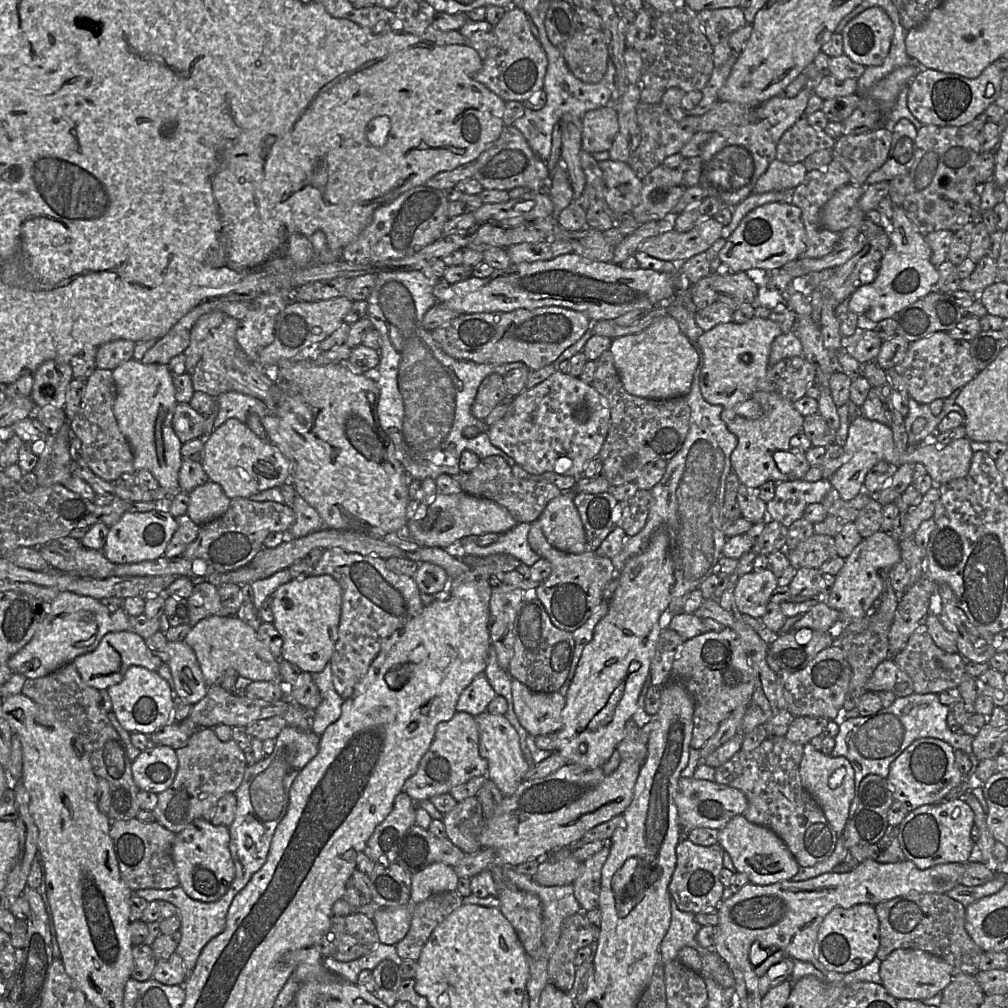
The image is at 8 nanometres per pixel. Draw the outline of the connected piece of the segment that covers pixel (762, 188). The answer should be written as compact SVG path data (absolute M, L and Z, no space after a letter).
M774 159L758 178L752 194L794 189L803 181L806 173L806 167L802 162L788 164Z

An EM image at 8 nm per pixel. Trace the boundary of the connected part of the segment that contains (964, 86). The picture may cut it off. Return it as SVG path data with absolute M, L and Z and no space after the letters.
M990 64L974 79L934 69L921 68L908 87L907 106L923 125L963 126L995 102L1001 91L1003 71Z

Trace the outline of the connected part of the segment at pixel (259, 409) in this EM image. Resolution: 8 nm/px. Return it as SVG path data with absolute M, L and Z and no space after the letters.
M235 391L223 393L215 400L218 404L219 412L213 423L214 429L220 427L230 418L235 418L245 423L249 413L255 413L259 418L272 414L272 410L261 400Z

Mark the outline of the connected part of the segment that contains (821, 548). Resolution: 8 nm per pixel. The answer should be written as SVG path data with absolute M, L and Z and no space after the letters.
M816 533L787 553L787 558L795 569L819 569L823 563L836 556L834 537Z

